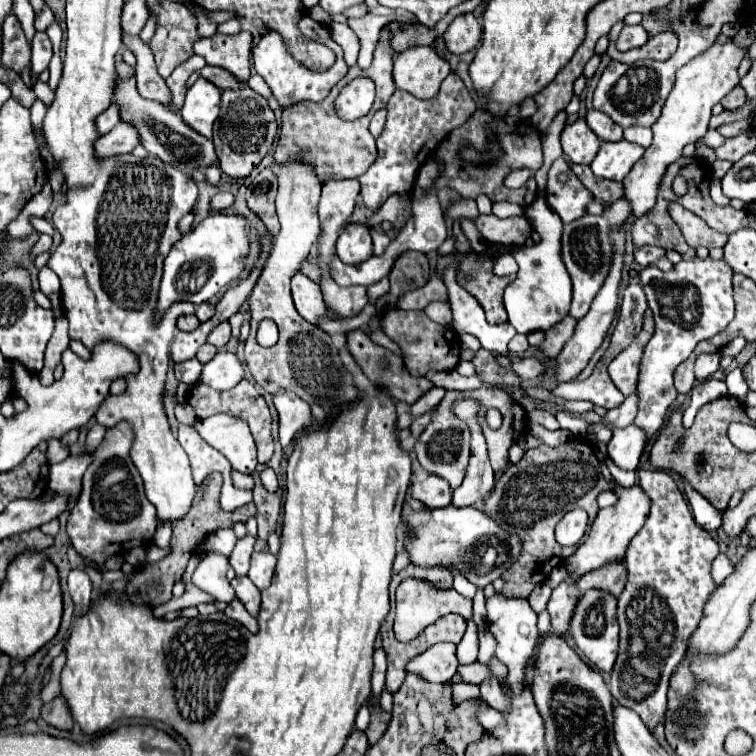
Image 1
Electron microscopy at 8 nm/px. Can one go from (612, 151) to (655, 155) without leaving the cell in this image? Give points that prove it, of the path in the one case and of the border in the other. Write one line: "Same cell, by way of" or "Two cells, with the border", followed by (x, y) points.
Two cells, with the border (622, 182), (622, 180), (624, 180), (624, 178), (632, 171), (632, 168), (636, 165), (636, 162), (638, 162), (638, 160), (642, 158), (645, 149)

